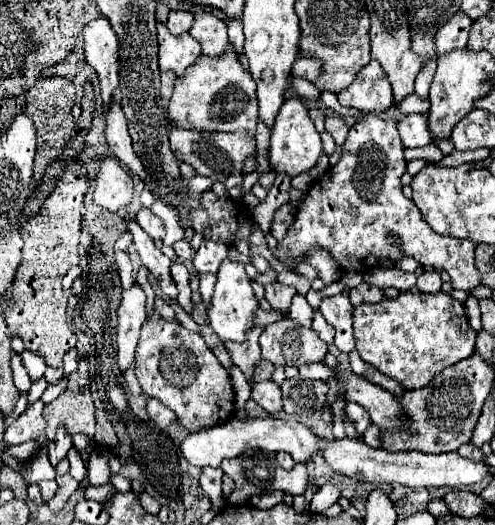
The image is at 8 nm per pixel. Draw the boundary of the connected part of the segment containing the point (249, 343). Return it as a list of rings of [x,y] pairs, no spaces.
[[[255,326],[253,330],[249,330],[249,336],[245,338],[245,342],[225,344],[225,348],[231,356],[231,362],[241,368],[241,372],[247,376],[249,384],[253,384],[253,374],[255,374],[255,368],[261,360],[261,348],[259,348],[259,342],[257,342],[261,330],[263,330],[261,326]]]

